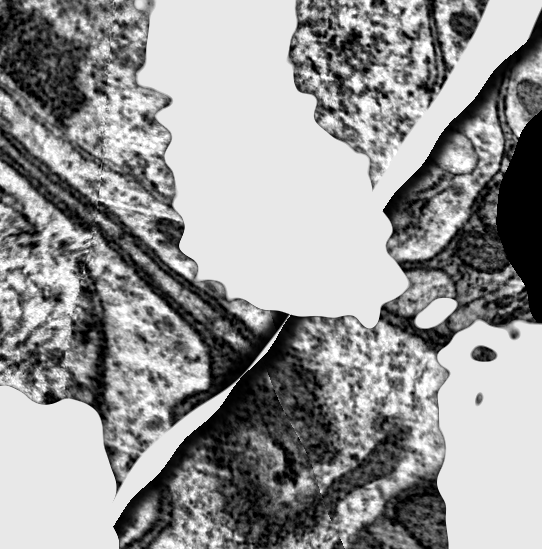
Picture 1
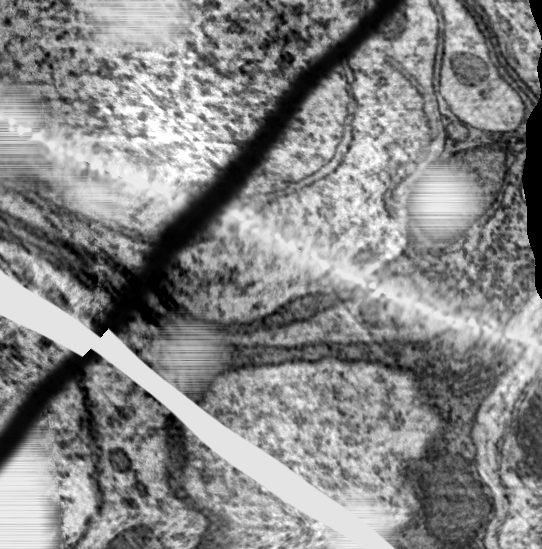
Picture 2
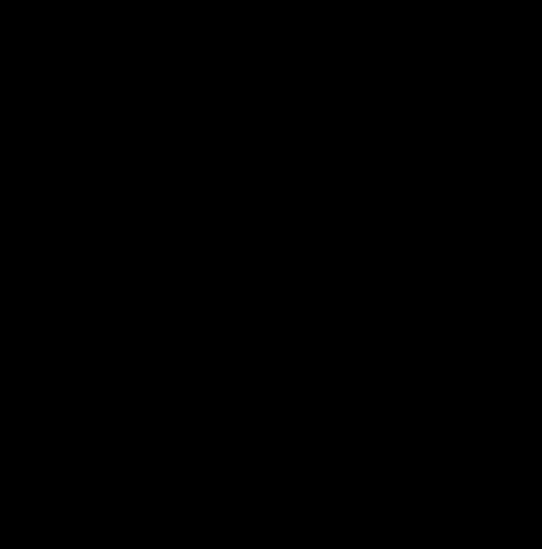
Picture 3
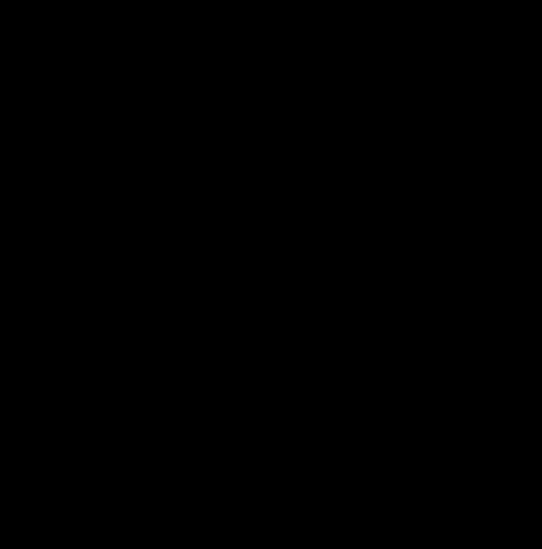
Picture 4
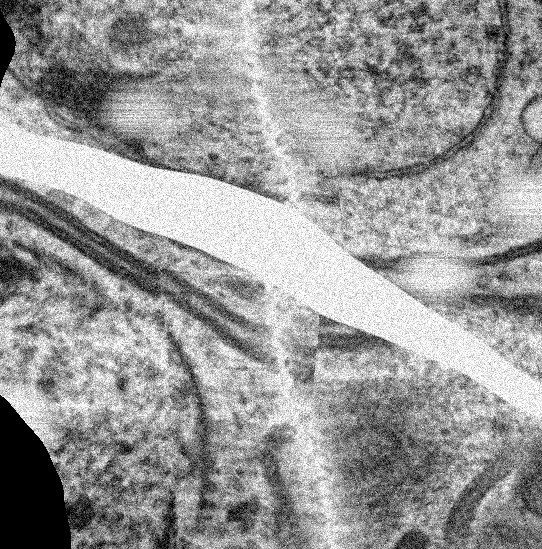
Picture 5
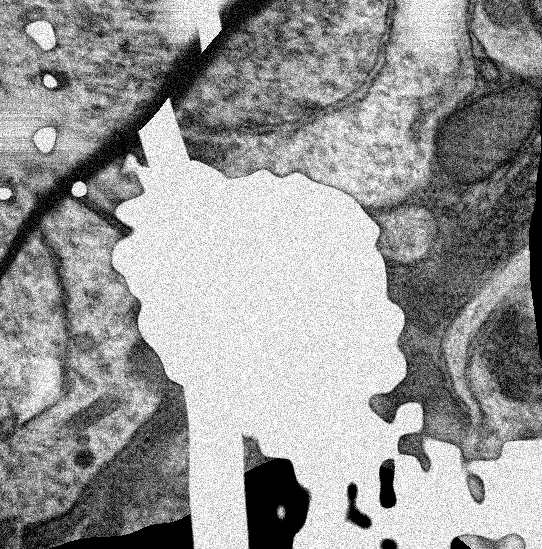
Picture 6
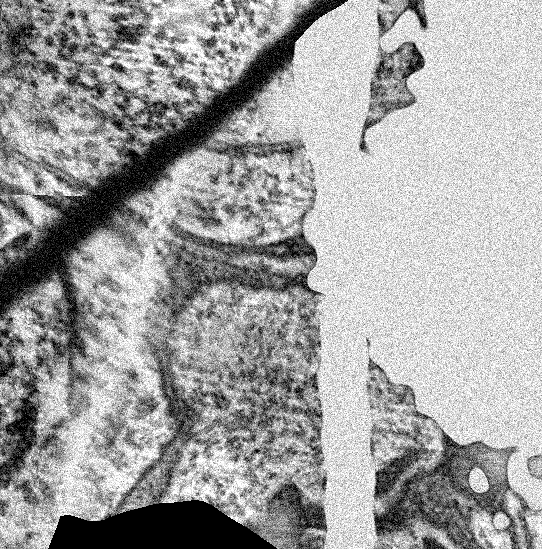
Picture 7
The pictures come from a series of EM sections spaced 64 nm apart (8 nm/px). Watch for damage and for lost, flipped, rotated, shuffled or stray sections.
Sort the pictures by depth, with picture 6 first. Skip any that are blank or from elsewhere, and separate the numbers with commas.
6, 2, 7, 5, 1

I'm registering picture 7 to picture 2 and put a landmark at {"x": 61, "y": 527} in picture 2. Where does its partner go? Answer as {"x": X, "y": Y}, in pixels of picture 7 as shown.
{"x": 35, "y": 429}

